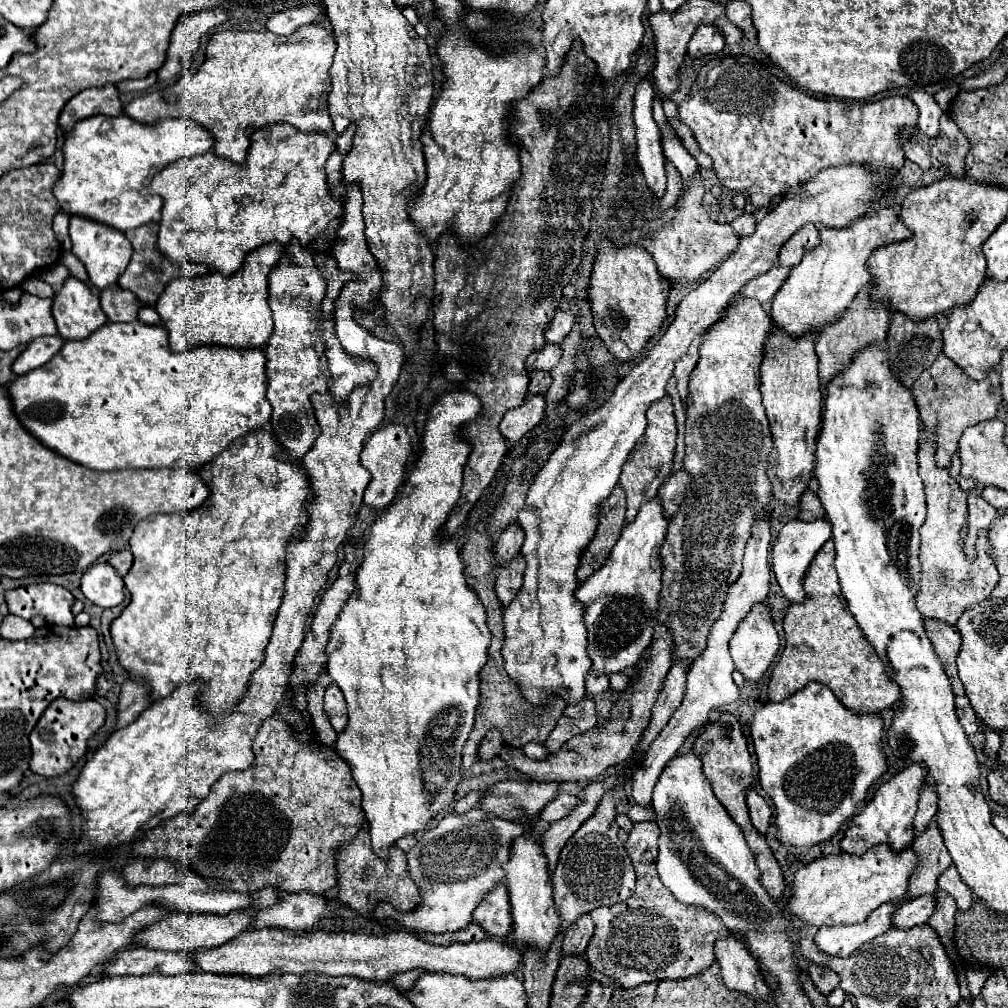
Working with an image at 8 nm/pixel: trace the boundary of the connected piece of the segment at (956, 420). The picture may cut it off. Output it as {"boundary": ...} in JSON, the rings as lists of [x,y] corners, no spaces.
{"boundary":[[[941,354],[931,364],[931,368],[927,368],[927,372],[923,372],[923,376],[913,384],[911,392],[915,396],[917,410],[921,414],[923,424],[927,426],[929,432],[933,432],[933,430],[937,432],[935,460],[941,468],[949,468],[951,456],[957,452],[957,444],[959,444],[963,430],[973,424],[979,424],[987,418],[995,418],[1001,408],[1001,402],[1003,402],[997,368],[991,368],[983,380],[973,380],[961,370],[961,366],[957,366],[945,354]]]}

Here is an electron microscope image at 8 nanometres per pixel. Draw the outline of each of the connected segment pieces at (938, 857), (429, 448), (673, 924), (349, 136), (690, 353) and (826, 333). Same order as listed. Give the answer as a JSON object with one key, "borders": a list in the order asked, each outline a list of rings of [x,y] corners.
{"borders":[[[[935,820],[919,840],[913,840],[911,850],[917,856],[917,866],[909,878],[909,894],[911,898],[933,894],[937,890],[937,878],[953,864]]],[[[447,392],[443,396],[439,396],[437,404],[431,406],[431,414],[427,414],[427,424],[425,424],[425,432],[423,438],[419,442],[415,442],[413,454],[415,454],[415,462],[407,474],[407,480],[403,484],[401,490],[401,498],[389,506],[381,518],[371,526],[369,530],[369,538],[363,546],[363,562],[361,568],[357,572],[357,590],[349,596],[347,604],[343,606],[339,618],[333,624],[333,632],[327,644],[327,672],[329,676],[337,682],[337,686],[341,688],[345,700],[347,700],[347,716],[349,722],[345,726],[343,732],[337,734],[337,754],[349,764],[351,768],[351,776],[357,782],[359,790],[363,792],[363,800],[361,800],[361,808],[365,812],[365,818],[369,822],[369,834],[371,834],[371,844],[373,844],[373,852],[387,860],[387,850],[403,836],[421,832],[421,830],[429,830],[431,828],[431,820],[435,816],[439,816],[451,802],[455,796],[455,788],[459,784],[459,768],[461,768],[461,750],[463,744],[473,728],[473,720],[475,720],[475,710],[479,704],[479,670],[483,668],[483,664],[487,662],[487,644],[491,644],[491,634],[489,628],[485,624],[485,616],[483,616],[483,604],[479,606],[479,598],[475,596],[475,592],[467,586],[465,582],[465,574],[463,574],[463,560],[459,556],[459,548],[455,538],[445,540],[441,536],[441,528],[447,522],[447,516],[451,512],[451,508],[457,504],[459,500],[459,490],[461,490],[461,482],[463,482],[463,466],[467,462],[467,456],[471,452],[471,446],[459,436],[459,426],[473,420],[479,414],[479,398],[471,392]]],[[[637,822],[629,832],[625,844],[627,854],[635,866],[637,888],[635,892],[613,906],[603,906],[591,912],[595,934],[587,946],[587,962],[593,970],[615,976],[623,988],[635,988],[653,980],[677,980],[703,972],[715,962],[715,942],[729,936],[721,918],[703,906],[681,904],[663,886],[657,876],[657,838],[659,828],[655,822]]],[[[347,128],[345,134],[337,136],[337,140],[335,140],[335,144],[337,144],[337,148],[335,148],[335,156],[343,158],[343,152],[347,152],[347,150],[351,148],[351,140],[353,140],[353,128]]],[[[705,330],[703,334],[699,334],[699,336],[691,342],[691,348],[687,350],[687,354],[685,354],[683,358],[679,358],[679,360],[677,360],[675,370],[673,370],[673,376],[677,378],[677,390],[679,390],[679,394],[681,394],[681,400],[683,400],[683,402],[685,402],[685,398],[689,396],[689,390],[687,390],[689,376],[691,376],[691,372],[693,372],[693,368],[695,368],[697,360],[699,360],[699,346],[701,346],[701,342],[703,342],[705,334],[707,334],[707,330]]],[[[867,284],[863,290],[859,290],[855,300],[847,306],[847,310],[835,322],[827,324],[817,338],[815,352],[819,356],[819,380],[821,380],[823,398],[827,396],[827,384],[851,366],[851,362],[855,360],[859,350],[885,342],[891,314],[883,306],[873,308],[869,302],[869,294],[871,294],[871,284]]]]}

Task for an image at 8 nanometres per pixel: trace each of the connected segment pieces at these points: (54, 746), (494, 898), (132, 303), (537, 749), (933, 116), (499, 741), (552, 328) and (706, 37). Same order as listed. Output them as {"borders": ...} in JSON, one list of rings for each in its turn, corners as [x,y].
{"borders":[[[[67,698],[53,700],[29,736],[33,750],[29,766],[31,772],[45,778],[69,772],[79,762],[79,758],[85,756],[89,738],[103,726],[103,722],[105,722],[105,708],[97,700],[83,700],[83,702],[73,702]]],[[[503,884],[495,888],[491,896],[483,898],[483,904],[479,904],[479,908],[473,912],[473,920],[491,936],[505,938],[513,930],[509,892],[503,888]]],[[[111,284],[101,290],[101,308],[111,322],[131,322],[137,318],[141,302],[125,288]]],[[[529,742],[527,746],[523,746],[523,752],[529,756],[529,758],[535,758],[539,760],[541,756],[547,756],[547,750],[543,744],[537,744],[537,742]]],[[[911,92],[911,100],[917,102],[919,106],[919,120],[917,120],[919,132],[927,136],[935,136],[935,132],[939,130],[939,118],[943,114],[941,106],[927,92]]],[[[495,728],[495,730],[489,730],[487,736],[483,738],[481,746],[479,746],[479,758],[481,760],[491,760],[495,758],[503,748],[503,736],[501,732]]],[[[569,310],[555,312],[551,324],[545,328],[545,342],[547,344],[561,344],[563,338],[573,328],[573,322],[575,322],[575,316]]],[[[699,26],[689,40],[689,56],[703,58],[707,54],[717,54],[723,50],[723,36],[715,26]]]]}

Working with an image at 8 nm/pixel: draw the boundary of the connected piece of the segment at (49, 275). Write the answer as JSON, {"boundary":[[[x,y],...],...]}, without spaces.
{"boundary":[[[61,262],[55,264],[55,266],[51,266],[51,268],[47,268],[47,270],[43,270],[43,274],[41,274],[41,278],[47,284],[51,284],[55,292],[61,288],[61,284],[63,284],[63,280],[67,280],[67,276],[71,278],[71,272]]]}

